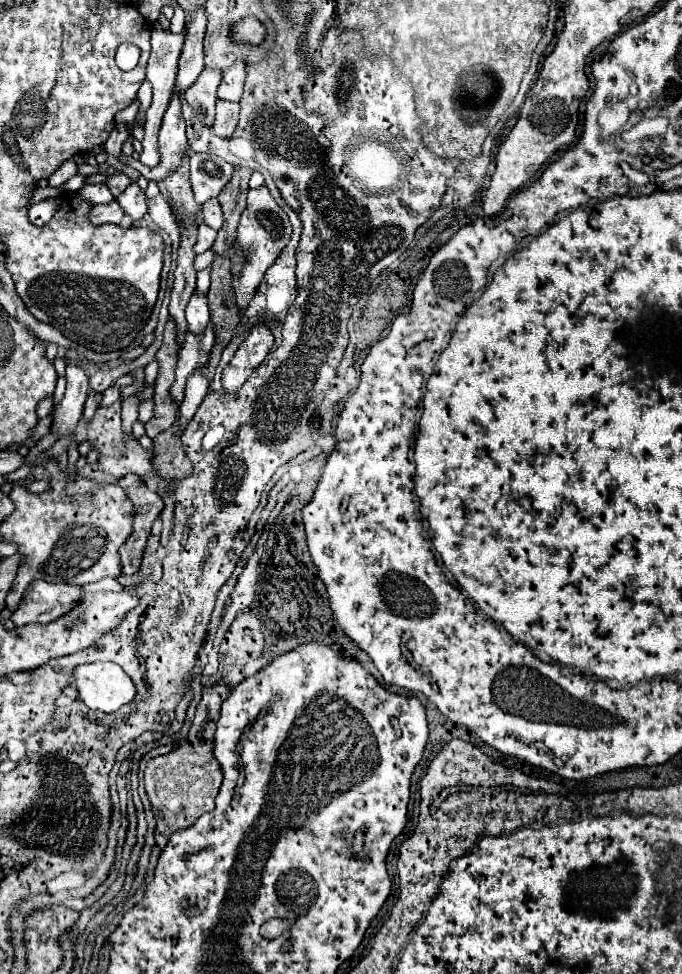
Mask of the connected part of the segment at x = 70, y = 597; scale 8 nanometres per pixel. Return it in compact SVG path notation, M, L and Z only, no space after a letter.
M34 580L26 590L18 610L12 614L16 626L26 624L50 624L64 614L72 612L82 600L82 586L52 584L46 580Z

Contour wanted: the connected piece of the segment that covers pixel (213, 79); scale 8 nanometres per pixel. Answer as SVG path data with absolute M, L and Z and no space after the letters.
M204 68L202 76L184 92L186 102L190 104L192 112L198 116L202 124L208 128L214 126L214 112L216 112L216 100L218 100L218 86L220 86L220 74L218 70Z

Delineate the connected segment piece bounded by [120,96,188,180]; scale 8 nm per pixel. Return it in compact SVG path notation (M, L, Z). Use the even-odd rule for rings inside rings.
M172 96L172 102L164 114L162 128L158 132L158 148L160 148L160 164L153 168L143 165L132 156L120 154L120 161L138 170L146 180L164 180L168 174L180 168L184 154L188 152L188 140L184 132L186 124L180 114L180 98Z

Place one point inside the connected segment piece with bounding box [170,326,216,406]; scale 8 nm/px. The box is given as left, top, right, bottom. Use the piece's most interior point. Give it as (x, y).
(196, 351)

